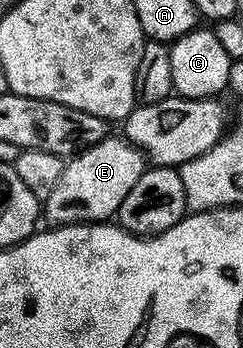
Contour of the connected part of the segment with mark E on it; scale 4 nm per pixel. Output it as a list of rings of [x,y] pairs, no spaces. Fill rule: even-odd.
[[[108,134],[104,140],[97,142],[91,148],[68,159],[61,170],[61,178],[57,178],[57,186],[53,186],[53,194],[42,205],[41,212],[51,226],[61,224],[98,224],[107,222],[118,213],[121,202],[125,202],[125,194],[133,190],[137,178],[141,178],[145,167],[145,157],[130,139],[123,140],[115,134]]]

